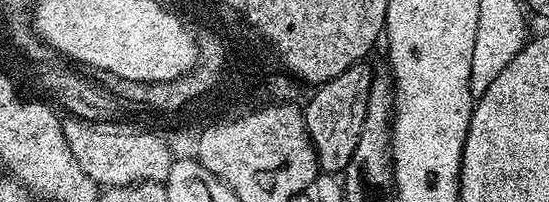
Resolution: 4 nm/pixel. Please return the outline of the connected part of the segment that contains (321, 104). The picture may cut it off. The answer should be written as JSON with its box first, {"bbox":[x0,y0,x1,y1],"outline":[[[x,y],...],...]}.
{"bbox":[303,62,373,172],"outline":[[[366,62],[354,63],[345,69],[345,73],[337,73],[337,77],[327,83],[318,84],[314,88],[315,96],[305,106],[303,120],[315,146],[320,172],[346,172],[353,149],[357,149],[357,141],[361,141],[361,125],[365,125],[365,109],[369,105],[369,85],[373,74],[372,68],[367,66]]]}

